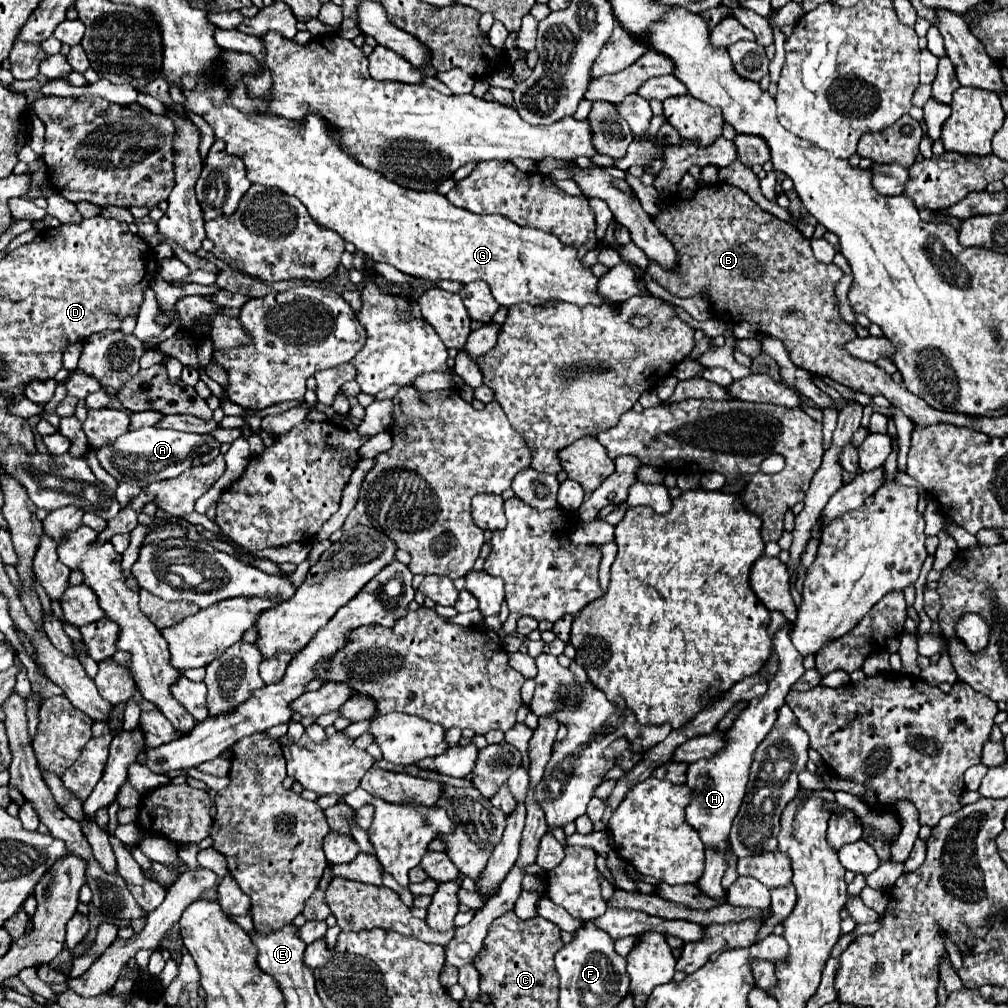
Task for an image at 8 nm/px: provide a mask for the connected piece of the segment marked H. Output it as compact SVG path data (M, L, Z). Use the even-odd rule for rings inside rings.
M784 624L774 634L774 652L780 658L780 670L774 676L774 680L768 682L766 694L750 700L748 708L736 718L734 726L724 732L728 736L726 748L722 752L718 752L710 760L698 760L698 762L690 764L688 774L686 774L688 776L686 784L694 790L692 802L686 808L686 822L694 830L698 830L698 834L700 834L700 838L702 838L702 842L706 848L714 848L725 854L727 860L730 860L728 870L726 870L726 874L722 878L722 886L724 886L725 890L738 878L738 874L734 870L736 856L730 850L729 833L732 820L738 814L738 808L740 808L742 798L744 798L744 790L746 790L746 784L748 784L748 774L750 774L750 764L752 764L754 750L756 750L758 742L762 742L764 736L774 726L778 710L784 706L784 698L786 698L790 686L804 674L802 656L792 646L788 632L790 632L790 624Z

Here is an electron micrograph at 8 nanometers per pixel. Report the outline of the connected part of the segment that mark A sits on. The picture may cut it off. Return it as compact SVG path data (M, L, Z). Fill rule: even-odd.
M156 426L126 432L126 436L118 436L118 440L114 440L112 446L106 444L96 452L100 466L110 476L114 476L118 482L116 500L122 506L126 506L130 502L130 498L134 498L144 486L150 486L152 482L174 478L192 466L214 460L218 454L220 454L220 444L210 434L190 434L190 432L178 432L178 430L164 430L164 428L156 428ZM116 458L134 458L134 462L132 462L132 466L128 464L126 470L112 468Z

